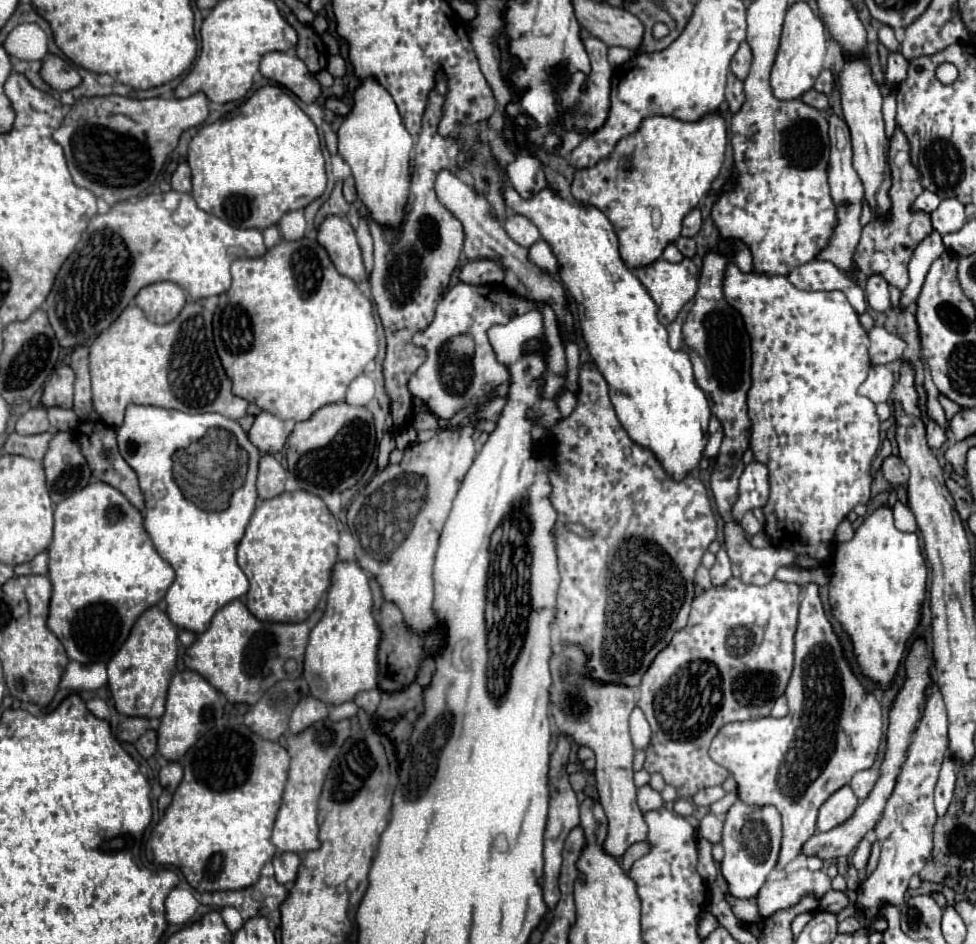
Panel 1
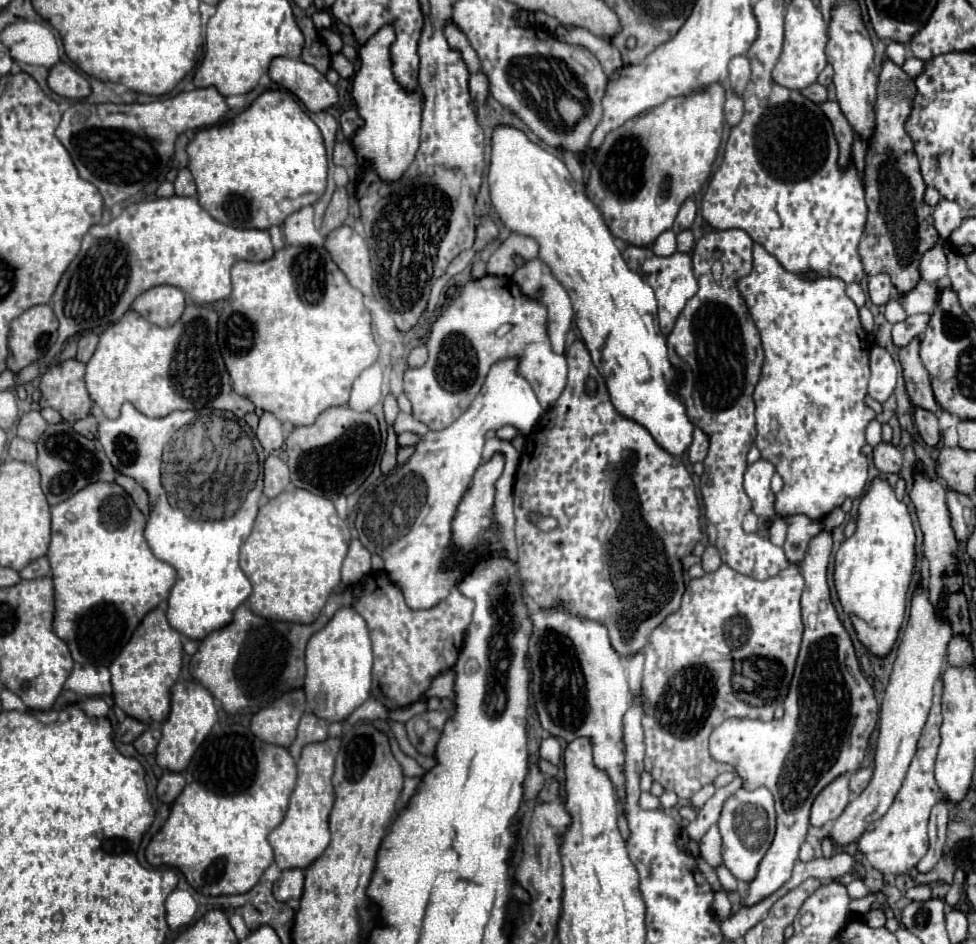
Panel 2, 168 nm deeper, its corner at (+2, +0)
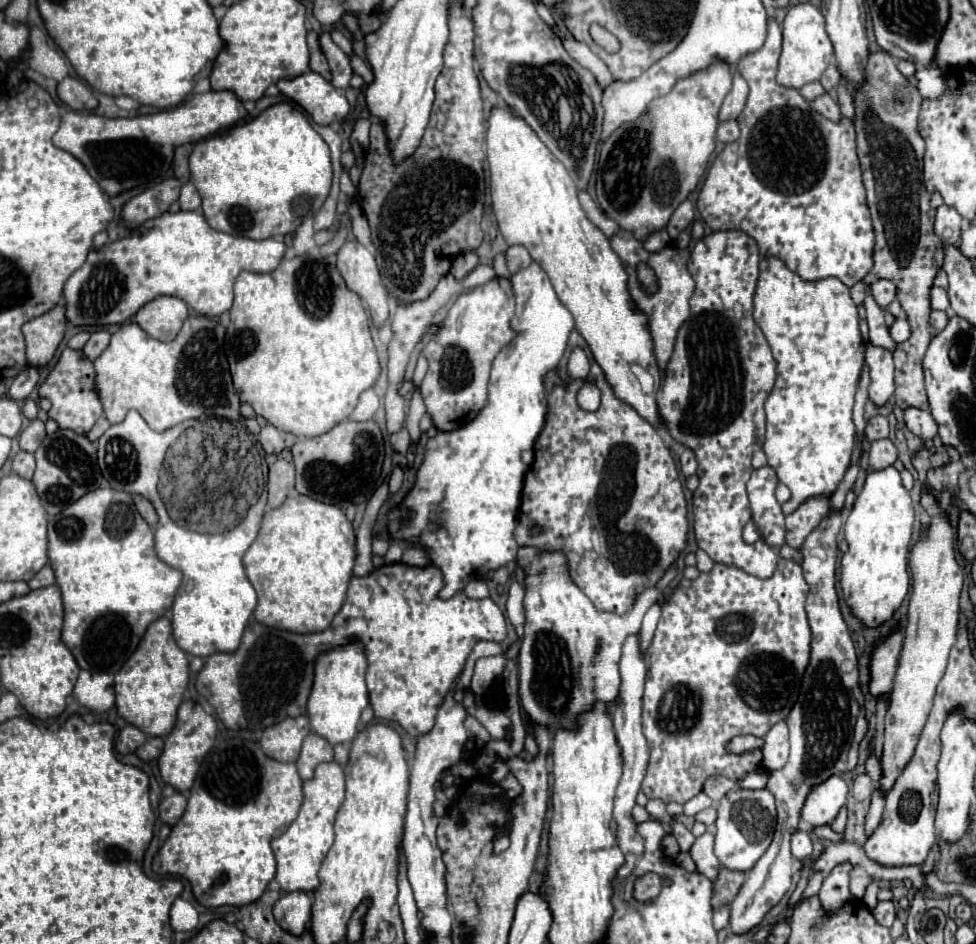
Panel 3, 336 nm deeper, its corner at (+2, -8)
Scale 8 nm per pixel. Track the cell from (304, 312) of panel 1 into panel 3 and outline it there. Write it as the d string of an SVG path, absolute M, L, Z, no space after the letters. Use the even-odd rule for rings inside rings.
M296 256L290 260L282 260L280 266L274 272L268 274L256 274L256 272L242 272L236 278L234 284L234 306L230 310L230 326L226 330L226 356L228 356L228 364L230 364L230 374L234 380L234 386L240 394L242 402L252 404L254 412L258 416L264 416L272 426L276 426L278 430L290 432L294 436L320 436L324 432L328 432L330 428L334 428L336 424L344 422L350 412L356 408L356 402L360 398L360 394L364 390L368 390L370 386L374 386L378 374L380 374L380 362L376 356L376 346L372 342L370 336L370 328L368 328L368 314L358 298L356 292L346 288L346 282L342 280L340 272L324 262L312 260L310 256Z

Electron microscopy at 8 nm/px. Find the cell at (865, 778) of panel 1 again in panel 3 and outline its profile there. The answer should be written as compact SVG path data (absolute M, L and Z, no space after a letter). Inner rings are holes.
M860 774L852 784L852 796L858 802L862 802L862 800L868 800L870 794L872 794L872 780L866 774Z

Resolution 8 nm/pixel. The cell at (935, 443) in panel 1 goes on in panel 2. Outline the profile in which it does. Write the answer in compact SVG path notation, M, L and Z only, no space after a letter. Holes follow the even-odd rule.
M916 408L916 428L918 428L918 434L924 440L924 444L938 446L940 428L938 428L938 420L936 420L936 416L932 412Z

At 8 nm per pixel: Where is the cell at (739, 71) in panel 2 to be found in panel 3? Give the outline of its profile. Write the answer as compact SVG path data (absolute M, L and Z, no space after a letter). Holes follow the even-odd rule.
M736 72L736 74L734 74L734 86L732 86L732 90L728 92L728 96L726 96L724 102L722 102L718 120L720 120L720 122L736 120L738 114L742 112L742 108L744 108L746 98L748 98L748 84L746 84L744 78Z

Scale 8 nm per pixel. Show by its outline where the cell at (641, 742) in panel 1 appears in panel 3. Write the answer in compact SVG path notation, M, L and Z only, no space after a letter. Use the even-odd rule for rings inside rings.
M656 602L644 616L642 620L642 628L640 628L640 646L642 650L646 650L652 642L652 634L656 630L656 624L658 624L658 618L660 618L660 610L662 610L662 604Z

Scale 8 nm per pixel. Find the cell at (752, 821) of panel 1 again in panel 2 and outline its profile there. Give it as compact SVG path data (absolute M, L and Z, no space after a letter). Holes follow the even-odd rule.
M740 788L734 796L724 802L718 828L722 834L722 858L724 866L734 874L736 880L752 882L758 866L768 852L774 830L776 830L776 814L774 814L774 798L768 788L756 788L752 792Z

